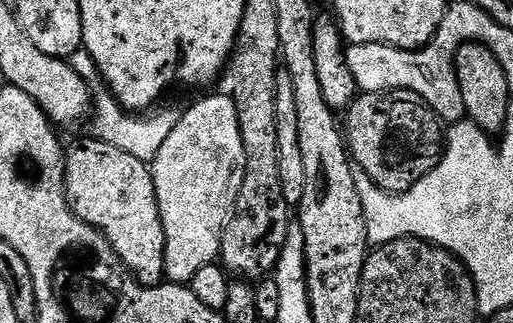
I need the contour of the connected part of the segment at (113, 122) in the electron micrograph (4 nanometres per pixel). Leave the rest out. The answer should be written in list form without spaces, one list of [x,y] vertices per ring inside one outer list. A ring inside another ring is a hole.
[[[84,49],[71,55],[69,60],[70,68],[84,80],[84,85],[90,90],[90,101],[92,104],[92,120],[94,119],[93,134],[106,143],[116,145],[116,149],[124,149],[124,153],[132,153],[140,161],[148,165],[153,163],[156,153],[160,153],[164,141],[172,134],[172,129],[176,129],[176,121],[180,121],[183,108],[162,107],[158,105],[149,113],[135,113],[126,110],[119,105],[114,94],[110,92],[105,79],[98,71],[96,61],[92,61],[90,54]]]

